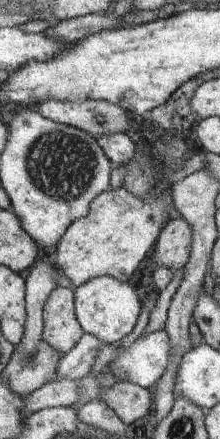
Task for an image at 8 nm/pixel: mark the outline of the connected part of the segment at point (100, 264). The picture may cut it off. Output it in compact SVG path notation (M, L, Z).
M123 186L101 193L92 202L89 213L69 226L68 232L49 255L58 271L68 276L76 288L96 277L110 276L122 282L130 280L161 236L164 224L181 217L174 208L172 188L170 194L162 188L155 189L150 198L138 198Z

